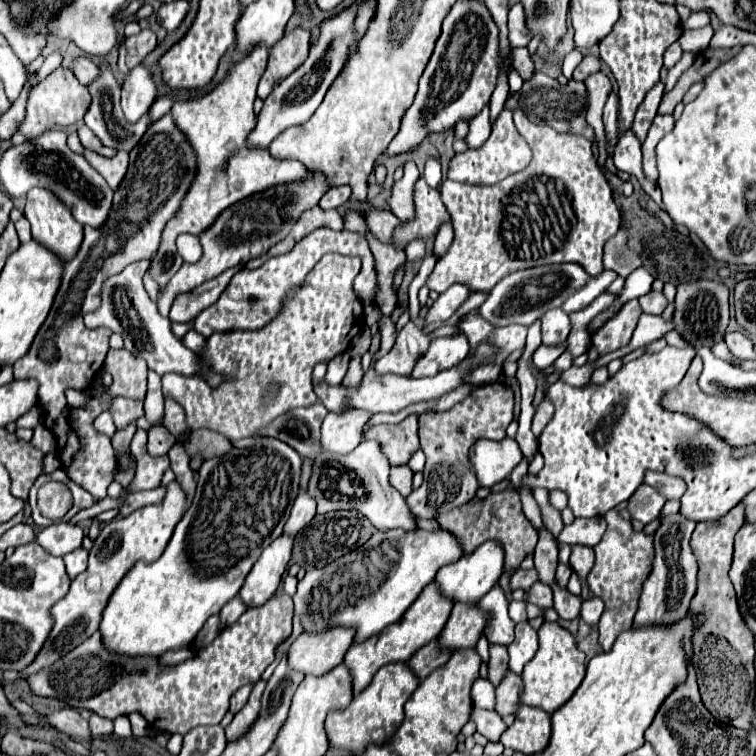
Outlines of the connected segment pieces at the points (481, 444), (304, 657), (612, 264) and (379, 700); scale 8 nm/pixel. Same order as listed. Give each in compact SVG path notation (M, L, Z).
M479 439L469 451L471 469L479 487L493 487L509 477L513 467L521 461L521 449L515 439Z
M333 627L327 633L301 633L287 651L287 663L305 675L325 675L343 661L351 643L353 629Z
M619 229L619 233L605 243L605 253L603 253L603 265L607 269L615 269L621 277L627 277L631 271L635 271L641 265L641 259L637 257L637 253L625 247L627 245L625 237L627 233Z
M389 663L383 669L379 669L369 687L363 689L357 697L353 697L347 709L329 713L325 721L329 745L337 745L337 749L345 749L351 755L361 755L367 749L367 745L373 743L371 731L385 729L385 733L391 737L403 723L403 705L417 689L417 685L419 679L415 677L415 673L411 673L411 669L405 663Z

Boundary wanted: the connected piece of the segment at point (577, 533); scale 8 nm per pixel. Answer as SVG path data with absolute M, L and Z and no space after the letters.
M602 517L594 519L576 518L571 525L567 525L561 535L557 537L559 543L579 543L579 545L589 545L593 547L599 543L606 530L606 521Z

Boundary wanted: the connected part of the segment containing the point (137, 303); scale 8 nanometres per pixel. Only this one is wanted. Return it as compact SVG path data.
M141 261L139 265L129 265L123 269L123 273L109 277L103 283L101 289L101 305L97 311L85 315L85 325L87 327L107 327L115 333L121 333L125 341L125 349L129 349L133 355L143 357L149 365L159 375L165 373L181 373L181 375L191 375L197 373L197 357L193 351L189 351L179 337L175 337L171 329L171 319L161 317L157 311L157 305L149 299L145 287L143 287L143 275L149 267L149 261Z

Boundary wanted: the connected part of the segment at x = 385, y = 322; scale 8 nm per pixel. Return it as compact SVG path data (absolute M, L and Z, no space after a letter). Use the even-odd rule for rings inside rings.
M381 315L379 317L379 333L381 333L381 351L379 355L385 355L395 345L395 323L391 317Z

